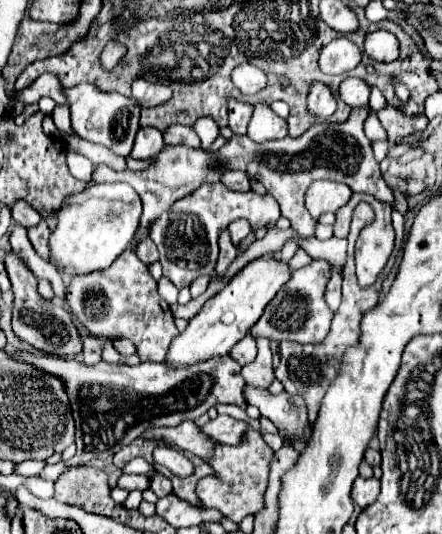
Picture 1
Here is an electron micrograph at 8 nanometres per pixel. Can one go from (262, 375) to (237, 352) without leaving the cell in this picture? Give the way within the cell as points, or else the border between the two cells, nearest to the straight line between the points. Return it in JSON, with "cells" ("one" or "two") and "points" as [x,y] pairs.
{"cells":"two","points":[[241,366],[251,363],[256,358],[257,345],[256,340],[253,337]]}

